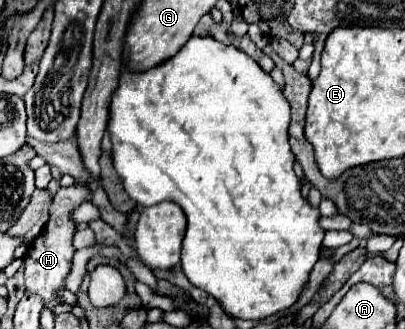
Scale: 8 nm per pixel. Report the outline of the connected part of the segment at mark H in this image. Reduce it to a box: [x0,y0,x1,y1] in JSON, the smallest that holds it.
[25,183,87,311]

